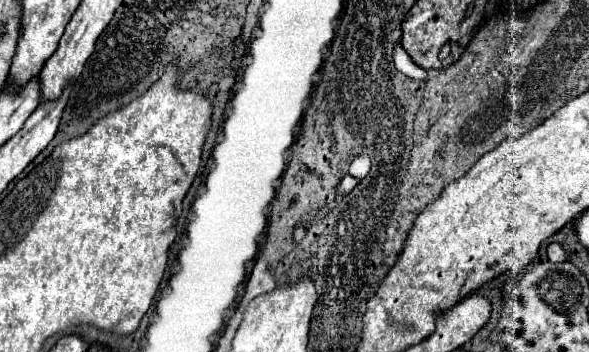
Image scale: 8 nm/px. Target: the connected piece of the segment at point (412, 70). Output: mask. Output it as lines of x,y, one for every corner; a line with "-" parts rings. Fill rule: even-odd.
396,42
396,48
394,48
394,66
396,66
402,74
406,74
406,76
410,76
410,78
428,80
426,70
422,70
420,66
416,66
416,64
410,60
410,56
406,54
406,50
402,48
400,42

